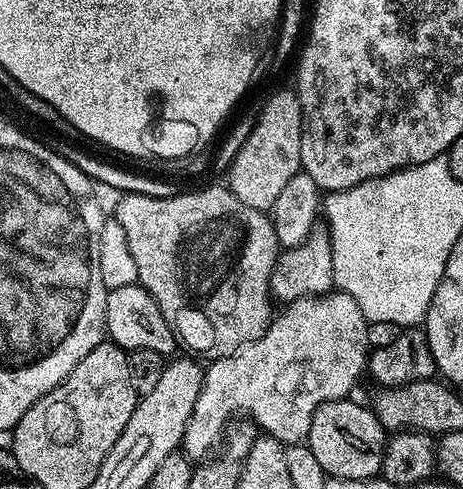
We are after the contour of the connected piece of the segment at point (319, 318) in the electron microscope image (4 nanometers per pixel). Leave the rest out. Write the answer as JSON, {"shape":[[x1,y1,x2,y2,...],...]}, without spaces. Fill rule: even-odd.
{"shape":[[330,290,324,296,304,296,288,301,282,308,285,309,270,319,269,328,262,336,257,336,255,342,239,346,235,354,214,360,204,369,195,410,191,410,180,445,190,461,204,461,220,445,226,424,237,417,248,417,264,435,274,436,286,446,302,443,311,430,315,410,323,406,323,402,346,399,361,372,363,376,371,351,367,338,370,323,351,294]]}

